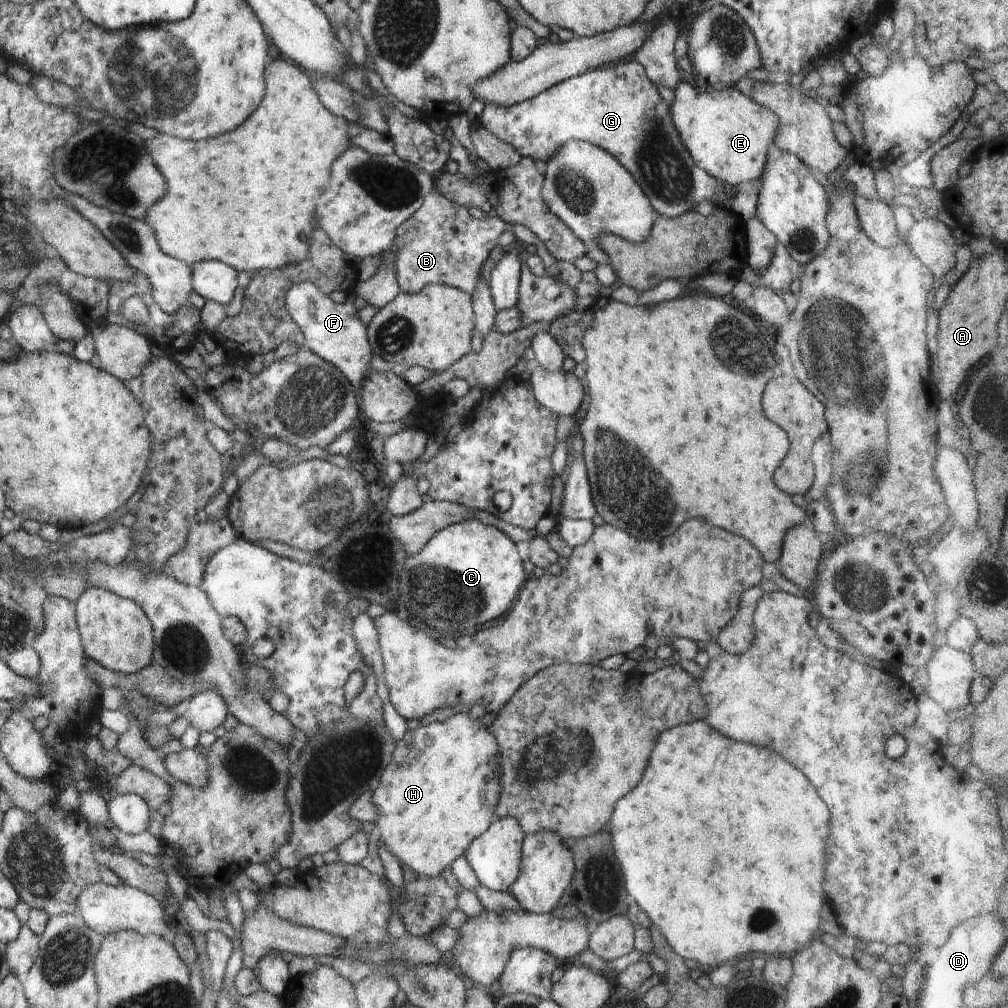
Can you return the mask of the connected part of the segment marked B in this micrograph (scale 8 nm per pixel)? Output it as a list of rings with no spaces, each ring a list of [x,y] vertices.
[[[435,188],[430,190],[424,196],[422,206],[398,226],[389,250],[374,258],[363,258],[355,266],[359,281],[372,278],[382,264],[382,258],[394,250],[396,258],[392,258],[392,264],[398,288],[402,292],[412,294],[420,292],[426,285],[446,285],[472,295],[472,290],[481,278],[482,265],[487,258],[495,255],[496,242],[507,230],[507,222],[495,213],[475,219],[468,210],[450,202]]]

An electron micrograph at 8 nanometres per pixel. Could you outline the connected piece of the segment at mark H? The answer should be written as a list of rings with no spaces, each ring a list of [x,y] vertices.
[[[457,713],[444,722],[407,730],[396,743],[392,760],[381,773],[380,784],[373,789],[372,800],[378,810],[375,830],[384,846],[398,858],[401,866],[420,876],[432,878],[448,868],[456,858],[464,855],[470,843],[484,834],[497,821],[496,806],[500,802],[502,786],[498,780],[498,742],[488,726],[480,722],[480,714]]]

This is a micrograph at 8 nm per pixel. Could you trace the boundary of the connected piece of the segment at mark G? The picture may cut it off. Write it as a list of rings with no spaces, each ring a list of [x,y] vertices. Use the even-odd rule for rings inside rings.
[[[614,62],[602,68],[586,70],[584,74],[560,82],[526,102],[507,107],[485,104],[484,112],[479,117],[480,124],[488,132],[492,132],[496,138],[513,146],[522,157],[530,157],[534,160],[550,160],[556,154],[556,150],[568,140],[582,140],[582,142],[600,146],[608,154],[612,154],[632,174],[632,178],[636,178],[635,181],[650,200],[656,215],[678,218],[678,214],[687,213],[688,208],[694,210],[703,200],[708,200],[728,210],[732,208],[730,203],[725,202],[725,198],[728,192],[733,191],[696,166],[674,128],[669,105],[658,93],[657,87],[648,78],[644,66],[640,63]]]

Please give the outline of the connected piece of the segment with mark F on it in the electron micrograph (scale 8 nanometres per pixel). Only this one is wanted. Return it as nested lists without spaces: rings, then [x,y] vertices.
[[[300,282],[290,287],[285,296],[285,307],[292,317],[292,320],[299,326],[301,333],[304,335],[305,349],[310,350],[333,364],[344,376],[350,381],[354,388],[359,388],[362,382],[366,380],[369,372],[372,370],[370,360],[373,356],[372,349],[367,337],[367,326],[358,318],[359,310],[356,310],[352,299],[345,300],[342,303],[336,303],[324,292],[318,290],[311,282]]]

